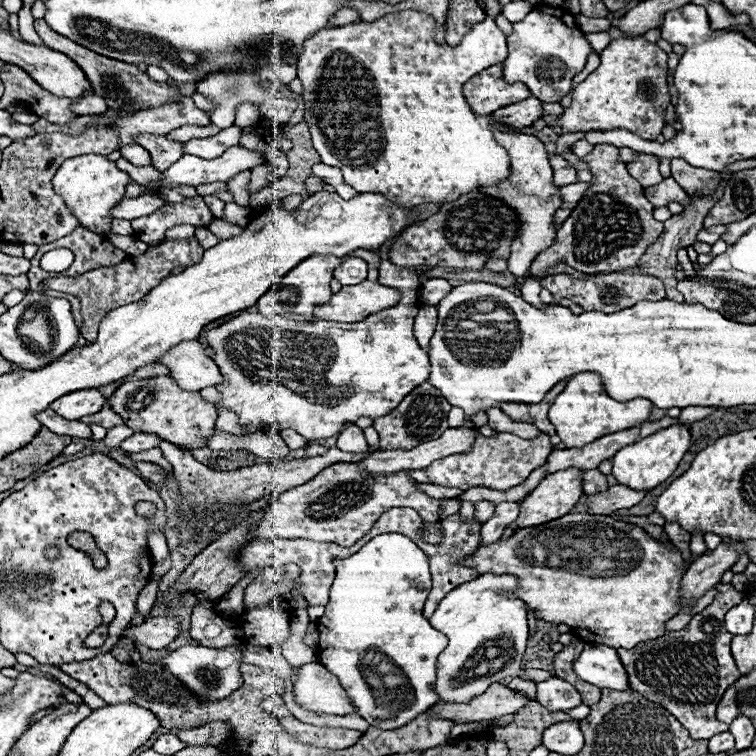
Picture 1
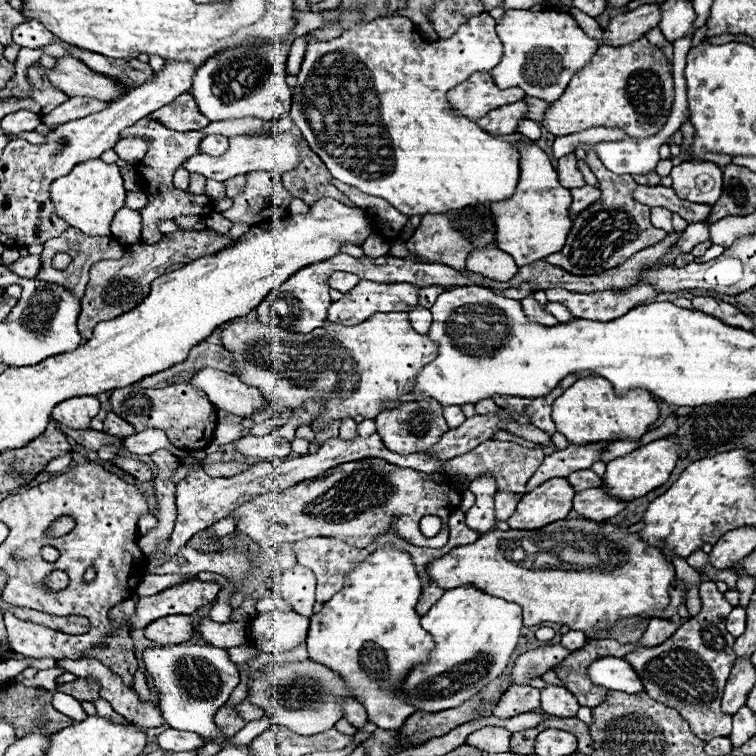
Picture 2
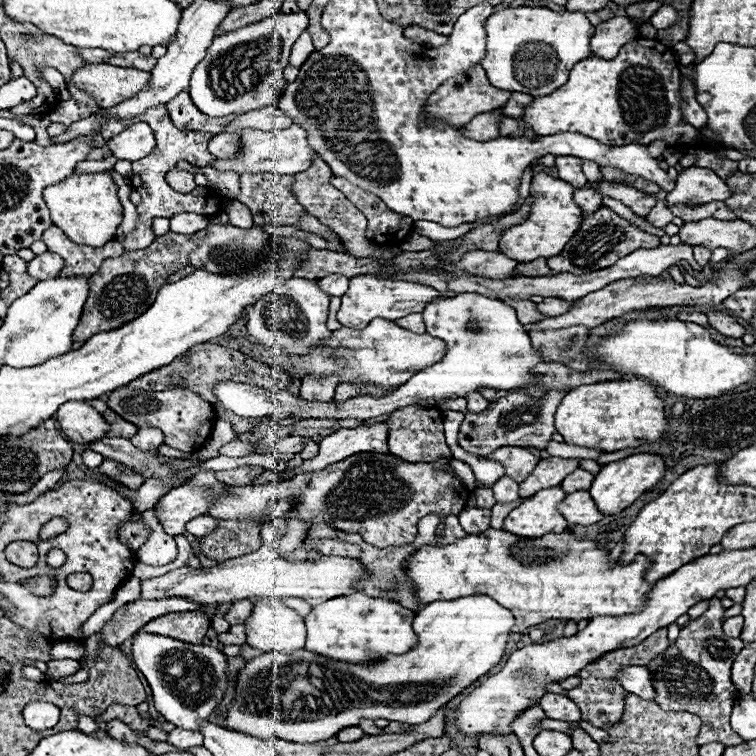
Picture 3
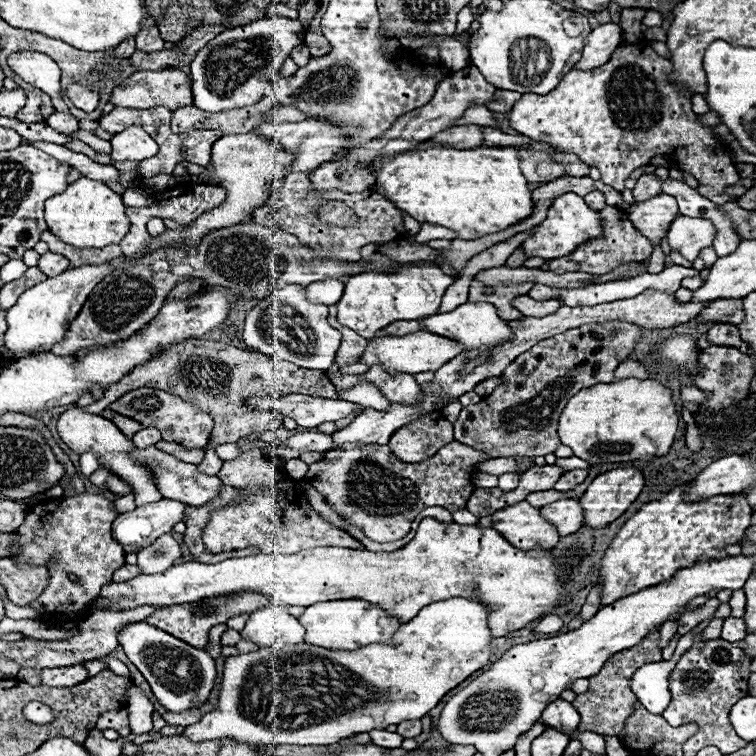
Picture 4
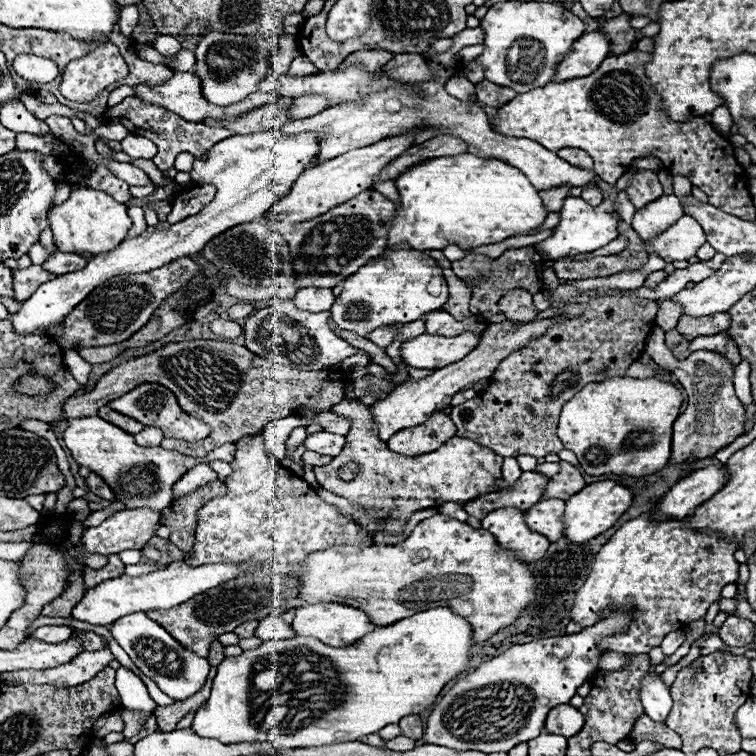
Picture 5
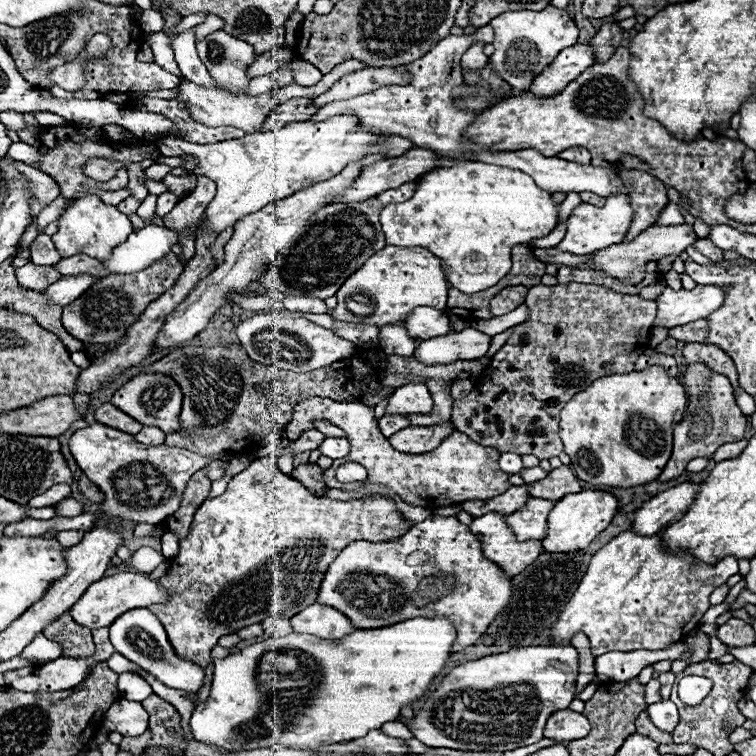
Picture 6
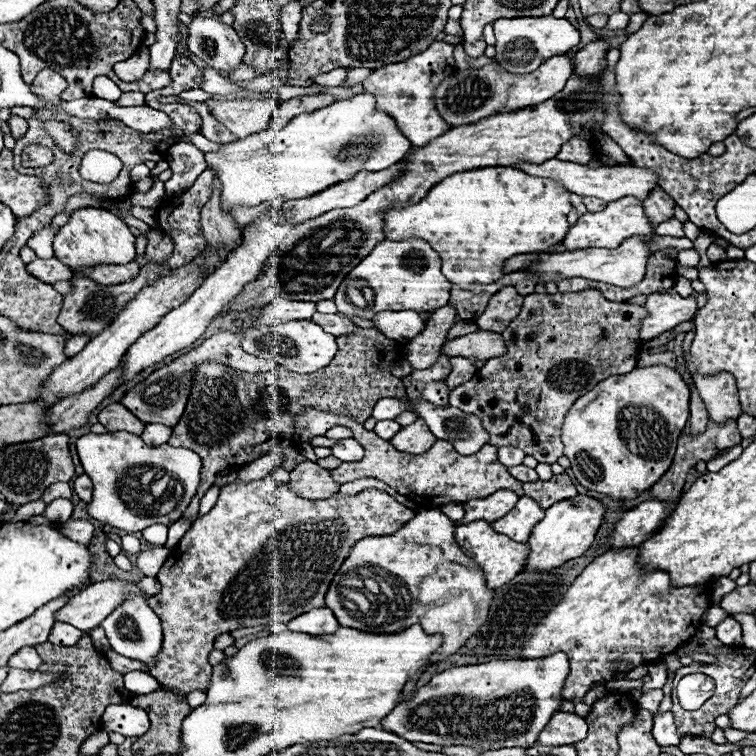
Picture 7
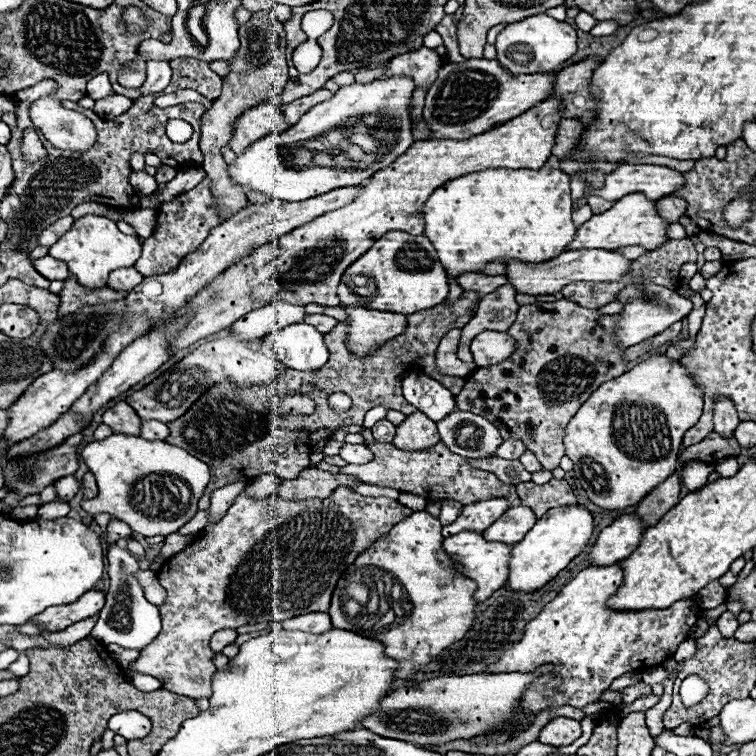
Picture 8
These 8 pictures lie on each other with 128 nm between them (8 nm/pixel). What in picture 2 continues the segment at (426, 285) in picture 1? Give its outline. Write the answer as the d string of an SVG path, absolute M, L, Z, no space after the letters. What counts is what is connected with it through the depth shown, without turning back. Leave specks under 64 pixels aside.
M428 286L428 288L420 288L420 298L418 298L418 306L424 306L424 308L430 308L434 302L436 302L436 298L438 298L438 294L442 294L446 288L442 288L442 286Z

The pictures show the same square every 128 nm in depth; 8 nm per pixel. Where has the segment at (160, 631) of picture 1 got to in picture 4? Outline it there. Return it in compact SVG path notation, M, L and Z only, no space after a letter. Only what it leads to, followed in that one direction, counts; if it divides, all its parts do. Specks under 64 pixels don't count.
M230 594L230 596L224 596L224 598L206 598L206 600L200 600L200 602L194 602L194 604L168 606L168 608L158 610L156 614L148 616L146 622L154 628L166 630L174 638L184 640L186 644L190 644L194 648L204 648L206 642L208 642L208 632L210 632L212 626L224 624L228 618L238 616L242 612L254 612L260 606L266 606L266 604L270 604L270 600L260 596L260 594Z

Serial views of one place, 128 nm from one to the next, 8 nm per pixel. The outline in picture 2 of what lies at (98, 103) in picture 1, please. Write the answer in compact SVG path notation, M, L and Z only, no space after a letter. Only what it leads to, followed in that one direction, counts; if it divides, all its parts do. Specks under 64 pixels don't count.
M70 98L68 102L64 102L64 106L58 106L56 110L52 110L52 114L42 116L42 122L64 124L72 118L84 118L88 114L94 114L96 110L104 110L104 106L108 106L108 102L94 100L94 98Z

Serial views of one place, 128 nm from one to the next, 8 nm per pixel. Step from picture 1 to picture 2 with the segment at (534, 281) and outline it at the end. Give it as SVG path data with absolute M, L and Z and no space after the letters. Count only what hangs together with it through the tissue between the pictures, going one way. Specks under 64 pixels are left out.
M534 294L522 298L522 306L524 306L524 312L528 314L528 318L532 318L534 322L540 322L540 324L544 324L544 326L546 326L546 324L548 324L548 326L556 324L556 318L554 318L552 314L548 314L546 310L542 310L542 306L536 302Z

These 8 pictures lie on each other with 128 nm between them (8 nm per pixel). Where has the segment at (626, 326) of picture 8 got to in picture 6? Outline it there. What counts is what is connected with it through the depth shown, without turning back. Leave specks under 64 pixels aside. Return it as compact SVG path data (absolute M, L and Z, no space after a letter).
M698 284L694 290L672 290L666 288L658 298L658 316L654 326L680 326L684 322L694 322L696 318L706 318L724 304L724 286L704 286Z

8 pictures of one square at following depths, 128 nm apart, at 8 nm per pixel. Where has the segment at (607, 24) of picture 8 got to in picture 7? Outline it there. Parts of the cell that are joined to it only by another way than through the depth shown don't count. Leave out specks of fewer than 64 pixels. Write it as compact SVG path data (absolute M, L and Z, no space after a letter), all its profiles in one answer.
M616 12L616 14L612 14L610 16L610 20L608 20L608 30L624 30L628 26L628 14L624 14L624 12Z

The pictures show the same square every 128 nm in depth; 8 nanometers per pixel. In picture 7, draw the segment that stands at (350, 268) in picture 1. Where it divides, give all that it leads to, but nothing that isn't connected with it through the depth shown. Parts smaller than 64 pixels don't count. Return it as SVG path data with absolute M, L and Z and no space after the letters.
M276 298L272 304L268 304L264 308L264 312L268 312L278 322L290 322L292 318L308 318L310 320L312 314L316 312L316 304L314 302L296 302L296 300Z

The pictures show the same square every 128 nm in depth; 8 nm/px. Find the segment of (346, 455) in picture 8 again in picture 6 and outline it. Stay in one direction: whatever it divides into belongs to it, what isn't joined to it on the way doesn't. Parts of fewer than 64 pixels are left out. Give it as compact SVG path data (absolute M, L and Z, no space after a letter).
M324 438L320 448L318 448L324 456L328 458L344 458L344 454L348 454L350 450L350 444L346 438Z

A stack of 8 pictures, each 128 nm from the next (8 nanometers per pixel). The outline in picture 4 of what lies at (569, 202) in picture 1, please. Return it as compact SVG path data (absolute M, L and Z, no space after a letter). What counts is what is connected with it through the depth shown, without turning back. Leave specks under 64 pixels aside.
M590 192L590 194L586 194L586 196L584 196L584 202L586 202L592 210L602 210L602 208L606 206L602 192Z

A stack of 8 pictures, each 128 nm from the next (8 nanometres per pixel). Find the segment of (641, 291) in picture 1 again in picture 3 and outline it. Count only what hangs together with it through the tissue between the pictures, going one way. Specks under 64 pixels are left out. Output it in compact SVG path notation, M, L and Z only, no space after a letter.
M544 298L544 302L538 304L538 310L548 316L560 316L566 310L572 308L572 300L562 300L562 298Z

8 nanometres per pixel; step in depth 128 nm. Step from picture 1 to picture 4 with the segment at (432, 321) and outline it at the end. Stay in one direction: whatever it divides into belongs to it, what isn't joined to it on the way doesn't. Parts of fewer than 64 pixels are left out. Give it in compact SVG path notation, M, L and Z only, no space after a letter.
M398 320L398 322L388 324L384 330L380 330L380 334L396 334L396 336L402 336L402 334L418 332L418 330L420 330L418 320Z

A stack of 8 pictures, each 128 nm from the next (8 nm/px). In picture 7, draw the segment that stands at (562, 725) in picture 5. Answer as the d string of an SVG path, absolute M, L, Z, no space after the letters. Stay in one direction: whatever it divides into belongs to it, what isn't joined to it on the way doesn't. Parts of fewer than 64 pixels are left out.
M556 712L548 726L540 732L538 742L544 746L564 746L564 744L574 744L586 738L588 726L586 720L578 714L572 712Z

